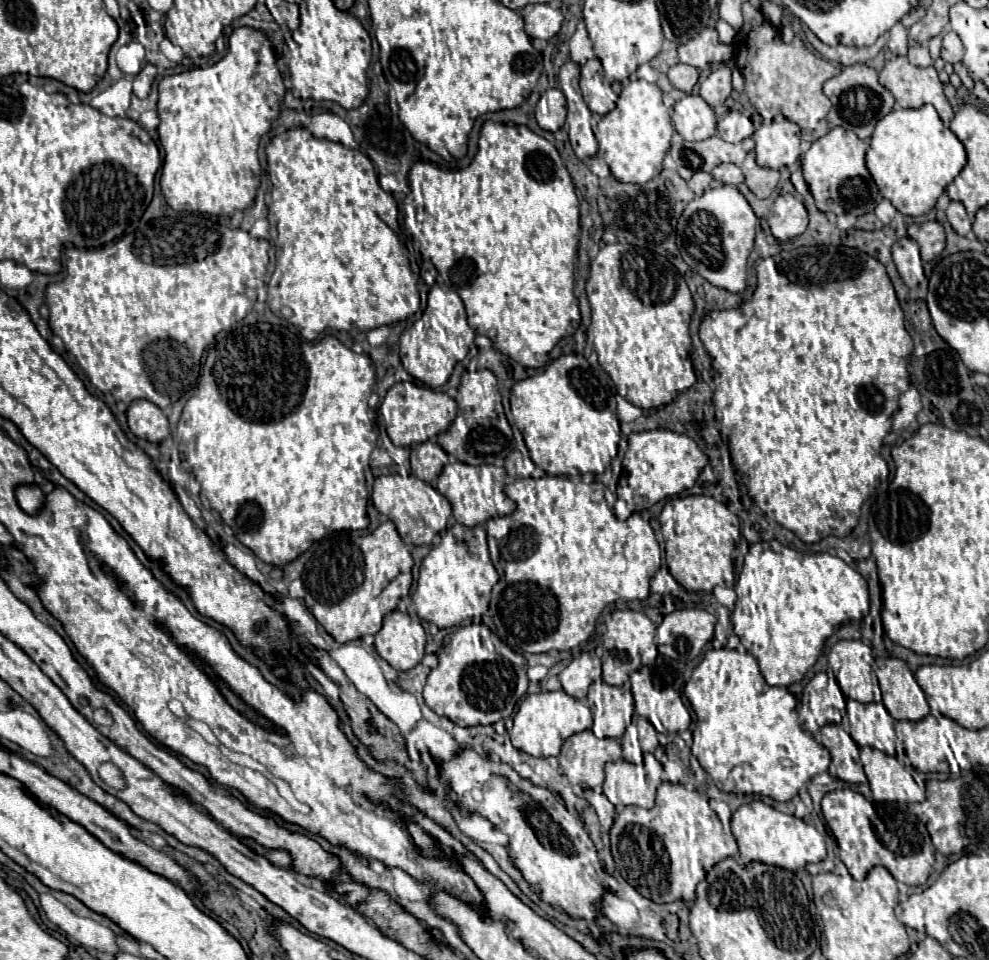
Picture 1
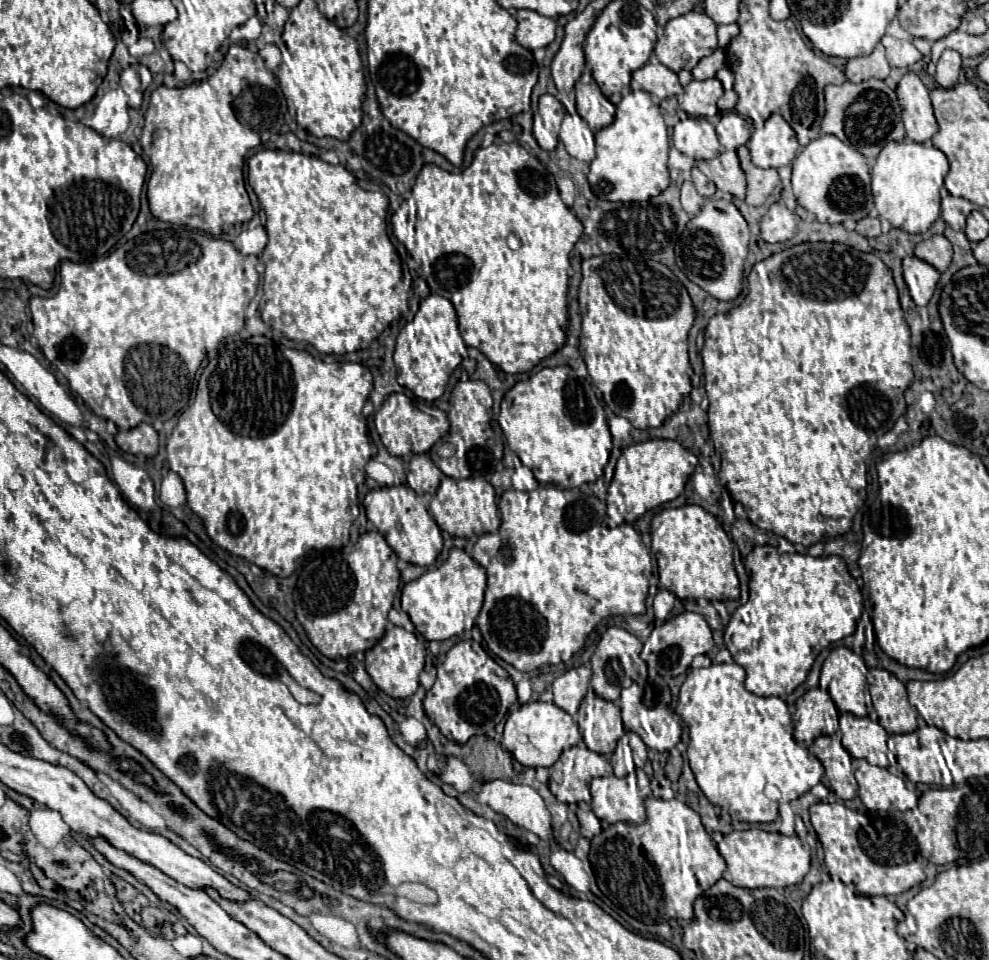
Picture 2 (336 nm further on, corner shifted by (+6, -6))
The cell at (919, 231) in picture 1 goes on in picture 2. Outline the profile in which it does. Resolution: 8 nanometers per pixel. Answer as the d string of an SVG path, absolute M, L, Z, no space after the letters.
M935 234L927 240L921 240L915 246L915 256L925 260L927 264L931 264L935 270L945 272L951 262L951 256L953 256L951 242L943 234Z

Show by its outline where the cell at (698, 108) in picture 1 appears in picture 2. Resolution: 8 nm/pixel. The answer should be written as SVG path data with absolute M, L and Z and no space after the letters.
M685 118L673 128L673 146L693 160L715 158L721 152L715 128L705 118Z

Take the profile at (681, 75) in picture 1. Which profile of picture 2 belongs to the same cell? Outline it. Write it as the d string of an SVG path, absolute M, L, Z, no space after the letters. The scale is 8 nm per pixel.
M645 64L633 74L633 80L637 80L645 92L653 94L659 100L679 96L683 92L677 74L663 64Z

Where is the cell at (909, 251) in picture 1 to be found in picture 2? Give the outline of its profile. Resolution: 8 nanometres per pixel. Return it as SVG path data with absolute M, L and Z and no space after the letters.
M907 256L903 258L903 278L913 302L917 306L925 306L933 296L933 290L939 280L939 272L921 258Z

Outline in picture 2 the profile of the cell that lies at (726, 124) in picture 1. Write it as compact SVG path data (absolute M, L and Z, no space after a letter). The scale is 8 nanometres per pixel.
M723 112L717 124L719 142L727 150L737 150L739 146L747 144L747 140L751 138L751 132L753 132L753 124L749 124L737 112Z

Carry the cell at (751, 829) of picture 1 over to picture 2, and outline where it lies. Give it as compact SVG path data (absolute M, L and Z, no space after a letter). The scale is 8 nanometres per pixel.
M759 828L735 830L723 836L717 848L727 862L731 882L741 888L787 888L801 884L803 876L809 872L811 848L797 836L783 836L779 832L765 832Z

